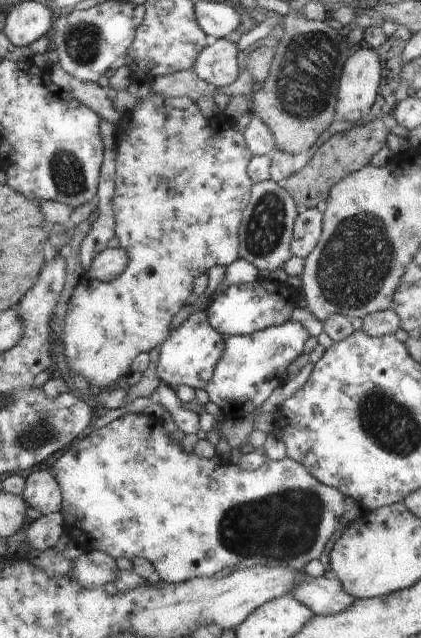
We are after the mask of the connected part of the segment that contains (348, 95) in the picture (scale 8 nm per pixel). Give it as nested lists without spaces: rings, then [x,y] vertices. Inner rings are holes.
[[[364,45],[344,62],[335,113],[352,123],[368,115],[378,95],[382,66],[377,50]]]

